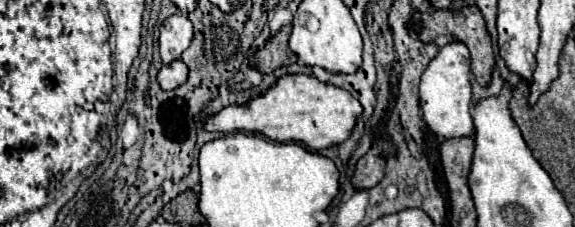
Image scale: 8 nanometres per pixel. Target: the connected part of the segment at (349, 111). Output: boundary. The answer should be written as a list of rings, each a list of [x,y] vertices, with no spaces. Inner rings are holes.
[[[285,74],[261,96],[247,104],[231,104],[215,114],[201,118],[203,130],[207,132],[261,132],[273,142],[303,142],[313,150],[329,148],[341,144],[353,130],[357,116],[361,114],[361,104],[349,96],[343,88],[333,84],[323,84],[315,76],[307,74]]]

